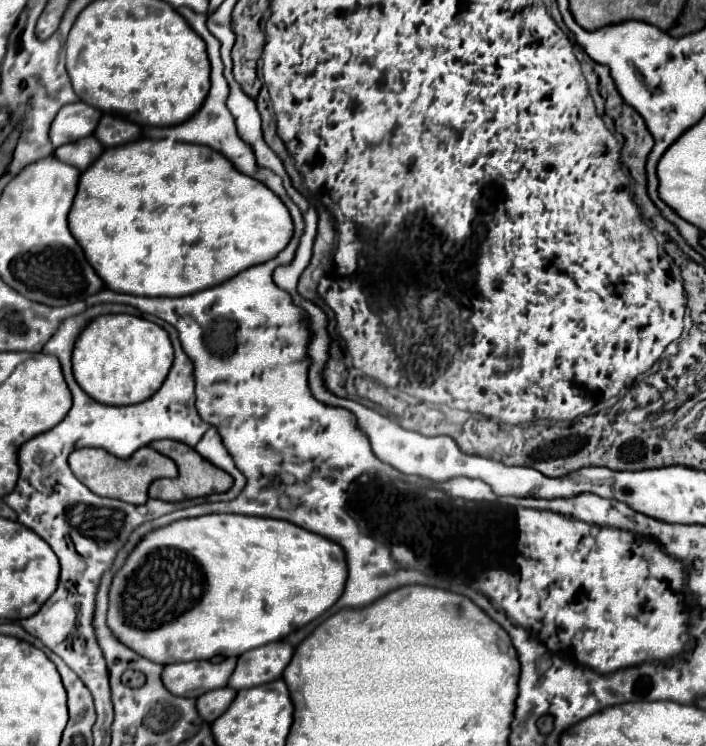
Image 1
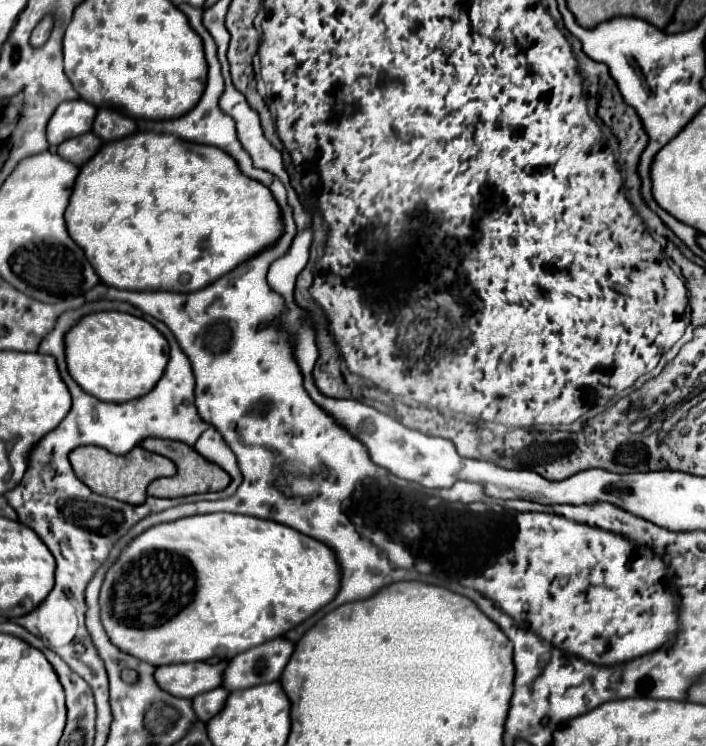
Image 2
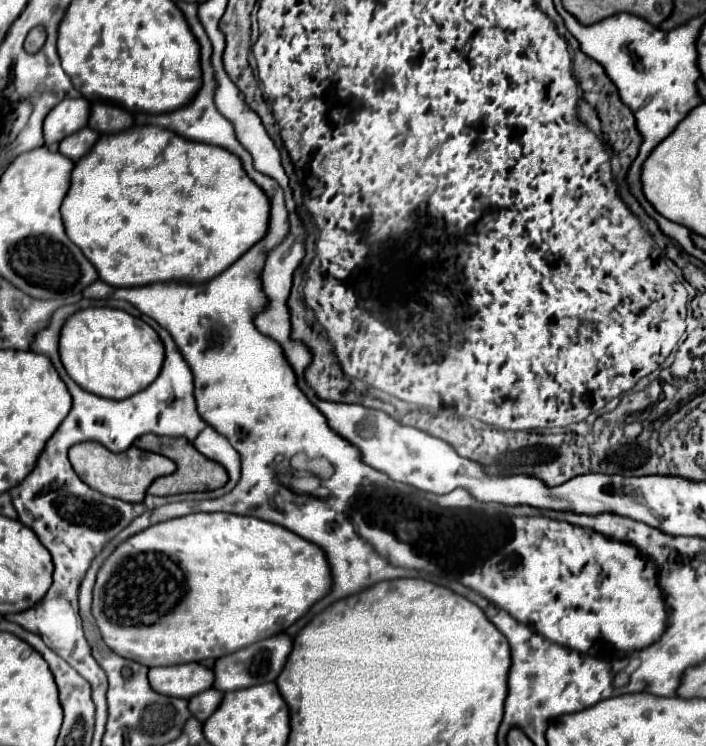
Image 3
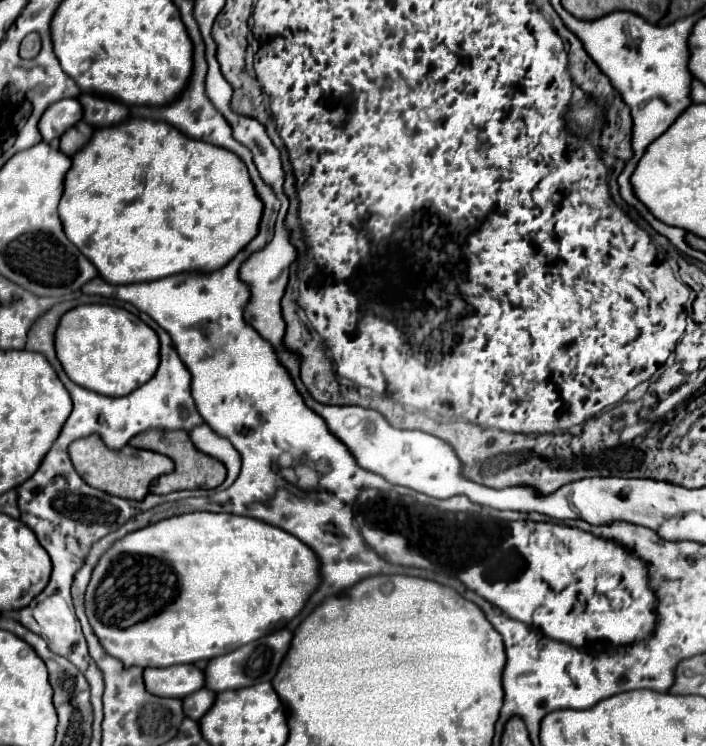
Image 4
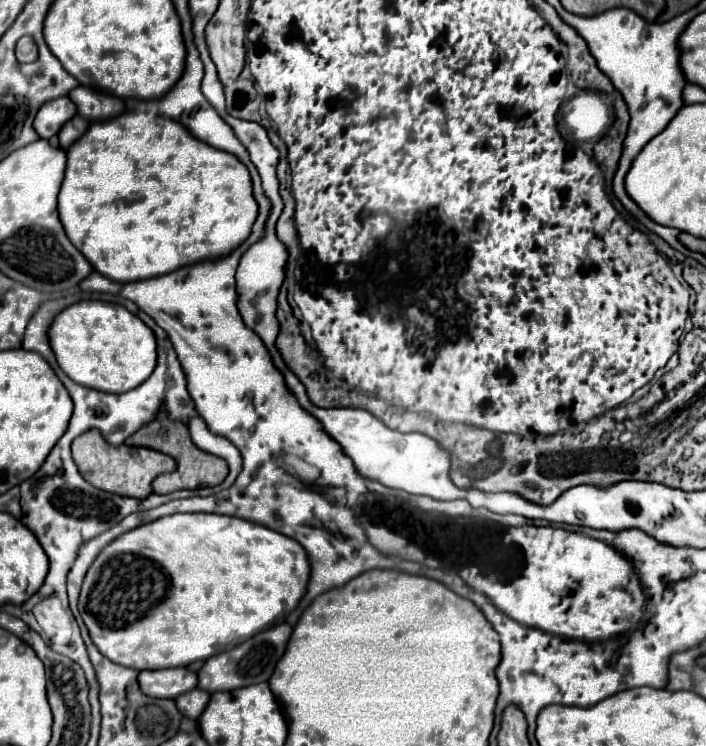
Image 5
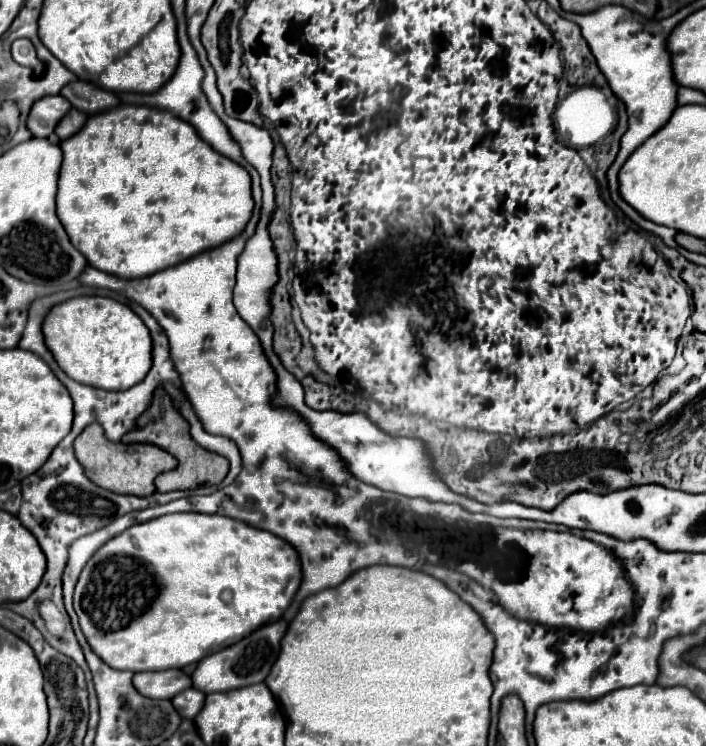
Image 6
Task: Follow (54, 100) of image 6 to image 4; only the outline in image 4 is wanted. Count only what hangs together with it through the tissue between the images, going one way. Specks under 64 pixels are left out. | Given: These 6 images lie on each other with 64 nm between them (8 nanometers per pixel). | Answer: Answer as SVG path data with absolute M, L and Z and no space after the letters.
M66 98L56 104L52 104L40 118L40 134L46 142L52 142L54 138L60 138L68 128L76 126L84 116L82 104L76 98Z

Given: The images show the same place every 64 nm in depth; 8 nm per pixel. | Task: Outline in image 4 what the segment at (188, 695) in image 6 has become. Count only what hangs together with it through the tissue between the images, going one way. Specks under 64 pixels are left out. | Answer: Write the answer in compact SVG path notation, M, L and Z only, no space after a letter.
M202 688L184 698L184 714L188 714L188 718L192 720L200 720L214 706L214 700L216 700L216 692Z

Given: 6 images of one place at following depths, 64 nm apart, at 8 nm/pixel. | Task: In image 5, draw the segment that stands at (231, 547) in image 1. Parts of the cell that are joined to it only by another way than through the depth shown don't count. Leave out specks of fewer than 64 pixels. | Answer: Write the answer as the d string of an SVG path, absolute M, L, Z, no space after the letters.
M172 514L166 518L158 518L156 522L144 524L140 528L134 528L122 536L118 536L114 542L110 542L100 556L92 562L88 576L82 584L78 610L84 618L84 624L88 626L90 638L98 646L98 650L110 658L112 662L136 670L158 670L158 668L174 668L174 666L188 666L196 660L208 660L214 654L224 652L224 648L232 648L272 626L276 626L282 618L286 618L300 602L300 598L306 594L306 586L310 580L310 560L306 556L306 550L294 540L288 538L276 530L270 530L262 524L248 522L242 518L230 518L222 514Z

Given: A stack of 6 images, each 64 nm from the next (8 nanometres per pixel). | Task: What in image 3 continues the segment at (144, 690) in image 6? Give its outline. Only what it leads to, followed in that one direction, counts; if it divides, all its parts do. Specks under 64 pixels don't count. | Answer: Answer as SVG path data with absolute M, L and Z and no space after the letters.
M202 664L150 668L148 678L150 678L150 686L156 692L186 700L214 686L214 670Z

